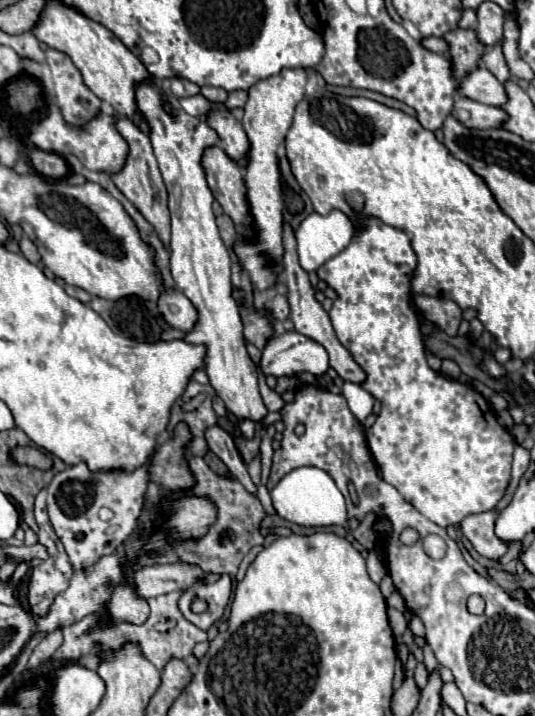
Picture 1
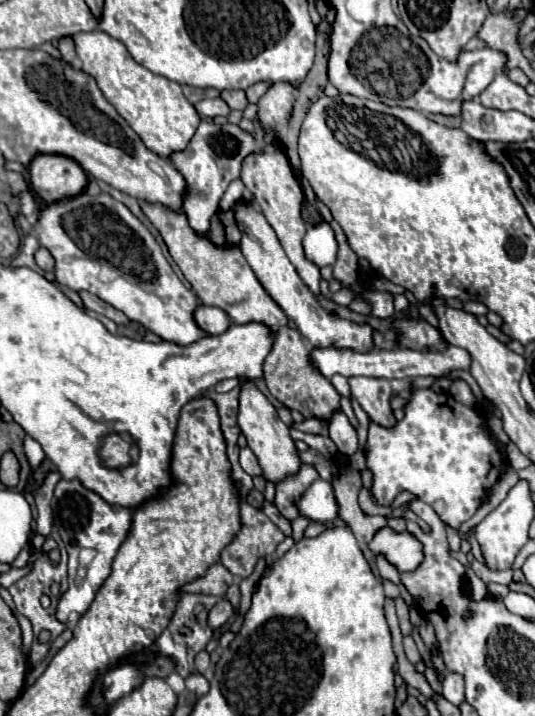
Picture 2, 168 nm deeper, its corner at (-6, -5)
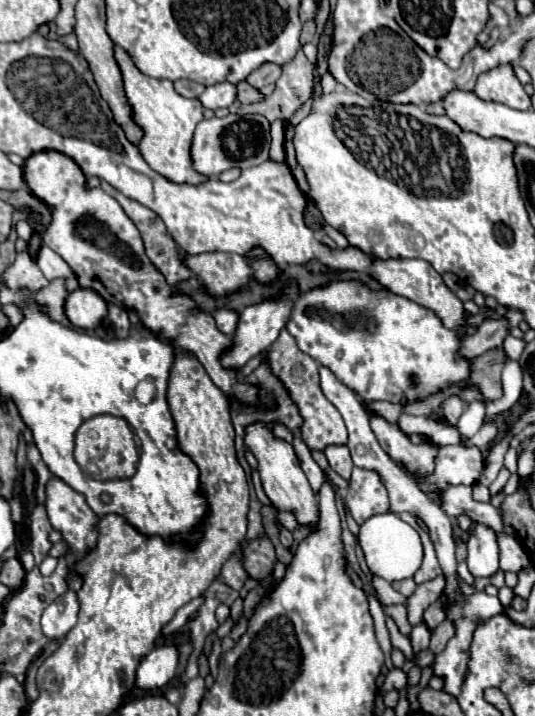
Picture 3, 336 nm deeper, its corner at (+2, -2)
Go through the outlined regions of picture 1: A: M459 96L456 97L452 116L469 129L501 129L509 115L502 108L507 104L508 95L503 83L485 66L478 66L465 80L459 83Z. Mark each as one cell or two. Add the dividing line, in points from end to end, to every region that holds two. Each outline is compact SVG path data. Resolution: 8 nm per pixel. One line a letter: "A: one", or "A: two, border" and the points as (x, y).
A: two, border (459, 95), (480, 102), (501, 108)

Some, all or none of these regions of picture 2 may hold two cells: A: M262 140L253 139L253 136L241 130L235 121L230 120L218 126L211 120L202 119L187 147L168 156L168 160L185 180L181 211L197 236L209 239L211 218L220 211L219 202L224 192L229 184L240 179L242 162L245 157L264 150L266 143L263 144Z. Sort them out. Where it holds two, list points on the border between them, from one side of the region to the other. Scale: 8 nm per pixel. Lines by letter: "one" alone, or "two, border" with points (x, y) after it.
A: one

